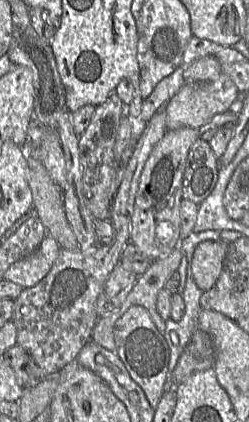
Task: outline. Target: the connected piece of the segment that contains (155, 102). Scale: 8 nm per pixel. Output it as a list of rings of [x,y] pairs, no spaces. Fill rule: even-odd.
[[[181,65],[171,75],[163,78],[154,88],[153,92],[143,100],[142,116],[148,123],[157,110],[164,106],[182,88],[184,83],[184,68]]]

